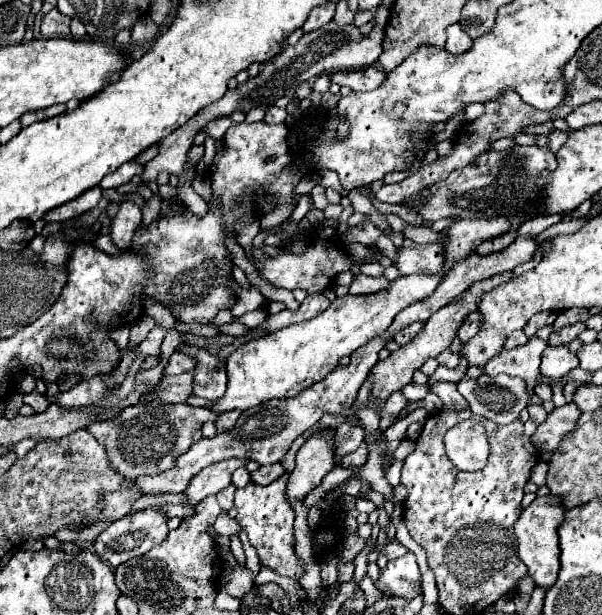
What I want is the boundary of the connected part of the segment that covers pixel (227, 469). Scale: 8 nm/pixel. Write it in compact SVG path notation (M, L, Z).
M225 459L219 463L213 463L209 467L205 467L199 475L195 475L189 483L189 487L185 489L185 495L189 497L187 505L197 505L199 501L203 501L207 495L215 495L221 489L231 485L231 475L235 469L245 467L249 459Z

